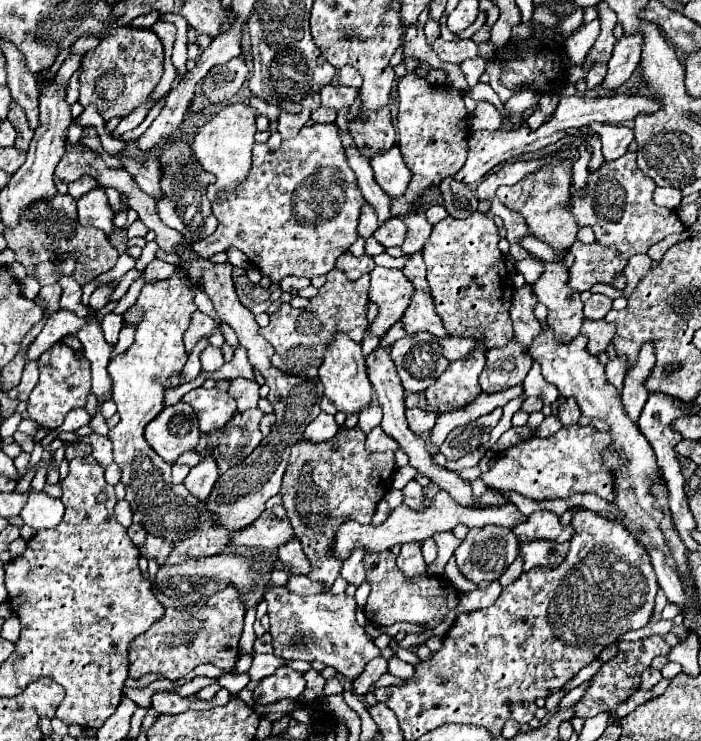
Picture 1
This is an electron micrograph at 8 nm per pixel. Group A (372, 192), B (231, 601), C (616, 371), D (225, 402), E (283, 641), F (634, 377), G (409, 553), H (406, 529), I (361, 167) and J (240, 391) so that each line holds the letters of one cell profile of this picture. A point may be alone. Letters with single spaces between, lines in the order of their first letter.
A I
B
C
D
E
F
G
H
J

